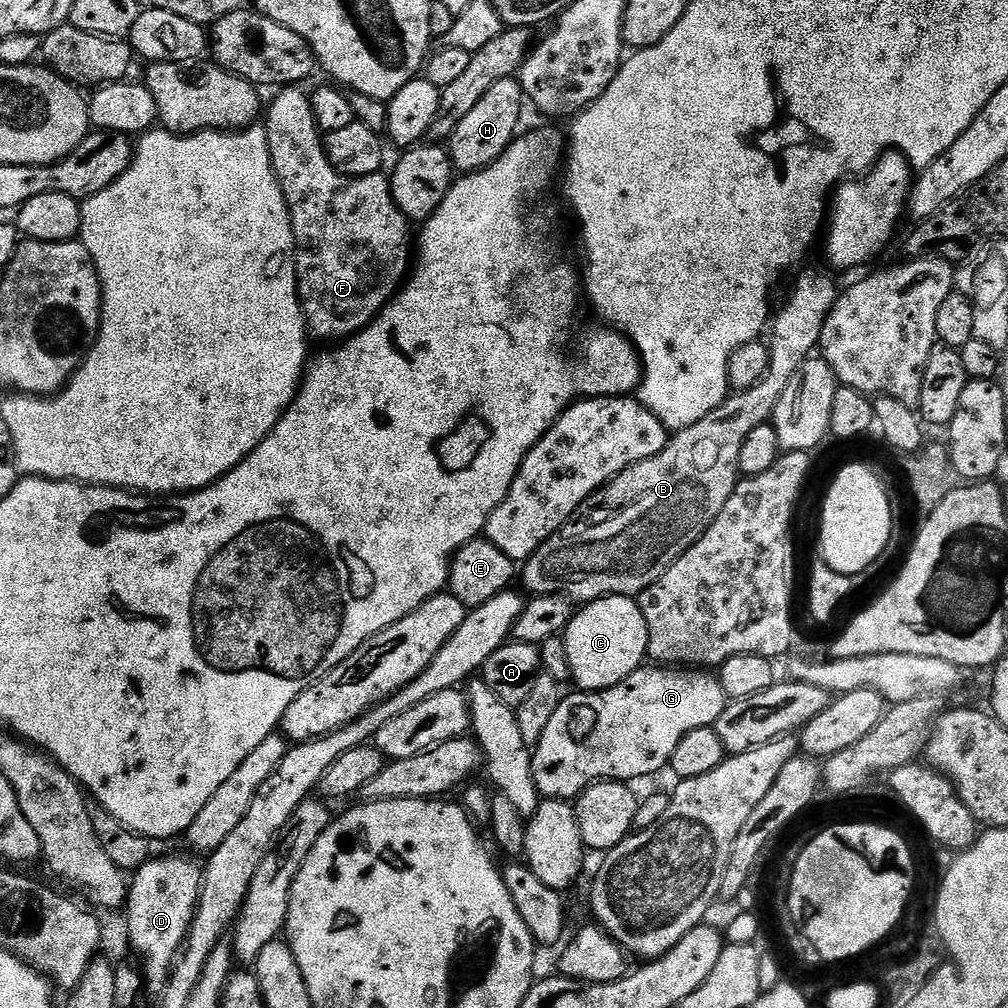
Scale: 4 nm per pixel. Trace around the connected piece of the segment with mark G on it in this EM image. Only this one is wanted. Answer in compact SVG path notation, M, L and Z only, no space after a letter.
M641 666L637 672L630 674L618 686L607 688L605 692L585 692L583 690L573 691L573 696L565 695L561 699L558 710L554 710L554 718L550 718L550 722L546 725L546 734L542 734L542 738L532 753L532 777L536 783L536 788L540 791L541 797L549 800L563 800L565 802L575 801L580 795L586 791L591 784L599 784L601 780L614 780L617 782L633 782L639 776L652 776L655 772L660 772L669 767L672 762L672 755L678 742L682 742L682 738L686 734L690 734L690 730L698 730L699 728L711 728L715 725L717 718L722 714L726 703L726 697L719 679L711 671L708 670L677 670L672 666Z

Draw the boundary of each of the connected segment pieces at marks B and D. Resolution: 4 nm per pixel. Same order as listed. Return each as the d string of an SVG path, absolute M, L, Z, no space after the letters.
M808 268L805 270L804 273L801 274L800 277L796 280L796 289L793 290L792 293L788 296L788 305L785 306L784 309L781 310L780 313L775 313L774 319L771 321L770 324L770 336L772 332L773 340L772 344L769 343L767 345L768 349L768 369L766 370L766 374L763 376L759 382L756 383L756 385L752 388L748 388L745 390L745 392L736 392L735 394L729 395L728 399L724 401L723 404L720 404L714 411L712 411L710 414L706 414L706 418L702 418L697 422L694 426L690 426L689 428L683 428L678 433L675 433L669 439L669 442L663 450L661 450L654 458L646 458L642 462L638 462L634 466L630 466L626 470L622 470L613 480L610 481L610 483L605 484L603 488L600 488L597 490L597 492L594 493L594 495L591 496L591 498L584 503L584 505L578 509L578 511L575 514L575 517L568 521L567 524L564 525L563 528L560 529L560 531L555 532L552 537L548 539L547 542L544 543L544 545L541 546L541 548L538 549L538 551L533 554L533 556L528 557L527 560L523 561L522 564L522 580L524 576L524 584L526 587L529 588L529 593L531 593L532 596L545 596L546 594L558 594L559 596L565 595L568 597L569 600L573 602L587 602L590 600L600 600L604 596L631 596L635 597L637 594L646 591L647 588L654 582L658 582L658 578L662 578L662 574L666 574L666 570L670 570L670 566L675 562L676 559L678 559L679 556L682 554L686 554L686 550L690 550L690 546L694 546L694 542L698 542L698 538L702 538L702 534L704 531L706 531L707 528L712 525L714 522L714 518L718 518L718 514L722 514L722 506L726 506L726 501L730 499L730 494L734 494L734 490L736 489L737 483L738 483L738 477L741 475L740 470L740 455L742 454L742 442L746 442L747 436L751 434L753 430L756 429L758 426L762 426L763 424L769 423L771 421L772 415L774 414L774 410L778 406L778 398L782 398L782 390L786 390L786 386L790 386L790 378L794 378L794 374L798 374L798 370L801 368L801 366L804 364L805 360L809 359L817 351L818 345L820 343L820 339L822 338L822 326L826 322L826 318L828 317L828 311L834 306L834 302L836 301L836 297L838 295L838 287L836 288L836 280L832 276L827 276L824 272L819 272L816 268Z
M164 856L161 860L147 860L141 868L135 869L133 876L136 877L131 877L126 901L128 940L133 950L144 959L143 983L160 990L167 984L172 965L188 937L200 901L202 868L184 856Z

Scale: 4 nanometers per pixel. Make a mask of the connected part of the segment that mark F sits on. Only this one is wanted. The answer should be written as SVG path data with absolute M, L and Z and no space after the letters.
M284 86L272 100L272 105L267 105L266 115L262 120L262 127L268 135L268 145L270 146L270 158L272 159L272 169L276 175L276 180L280 184L280 189L284 195L284 201L288 207L288 215L292 218L292 243L296 254L296 289L300 295L300 305L304 311L304 322L308 325L309 333L320 340L332 340L328 342L340 342L350 336L355 336L362 331L371 320L376 319L376 315L388 305L388 301L396 295L398 289L405 283L410 272L410 248L408 252L408 228L410 221L404 217L402 210L392 197L392 185L389 177L384 174L374 176L343 176L339 170L328 160L325 141L322 139L320 127L316 125L314 110L309 93L300 86Z

